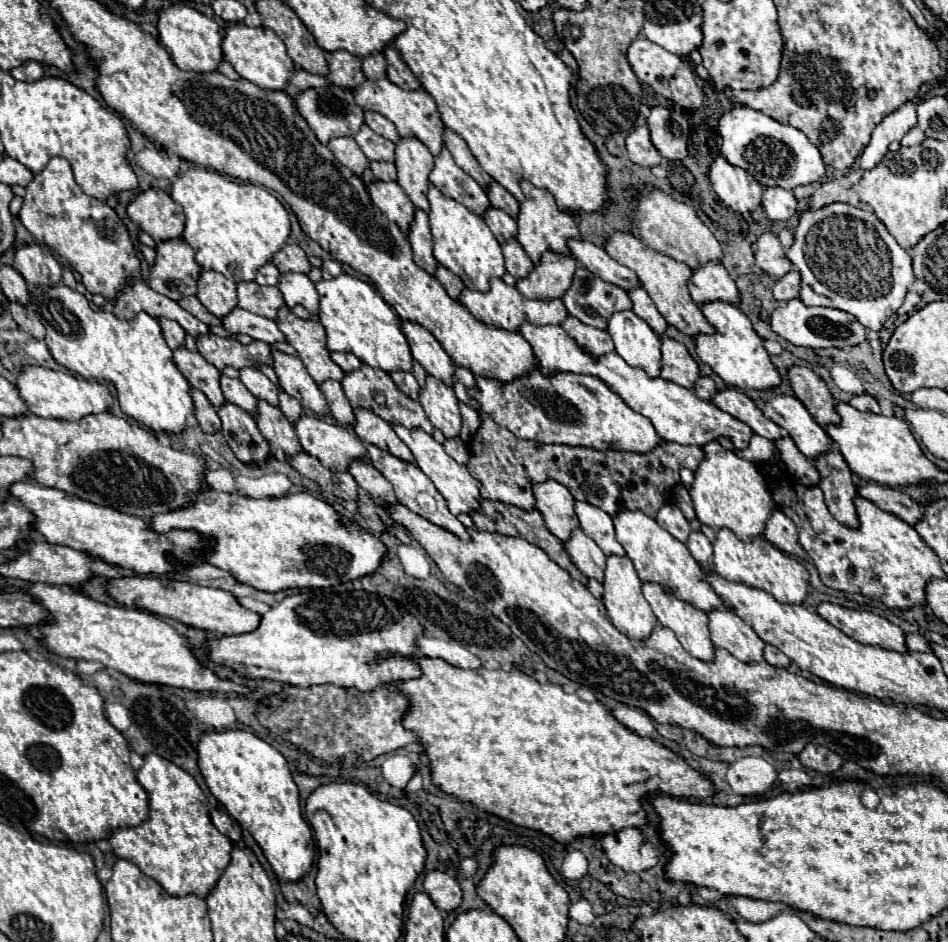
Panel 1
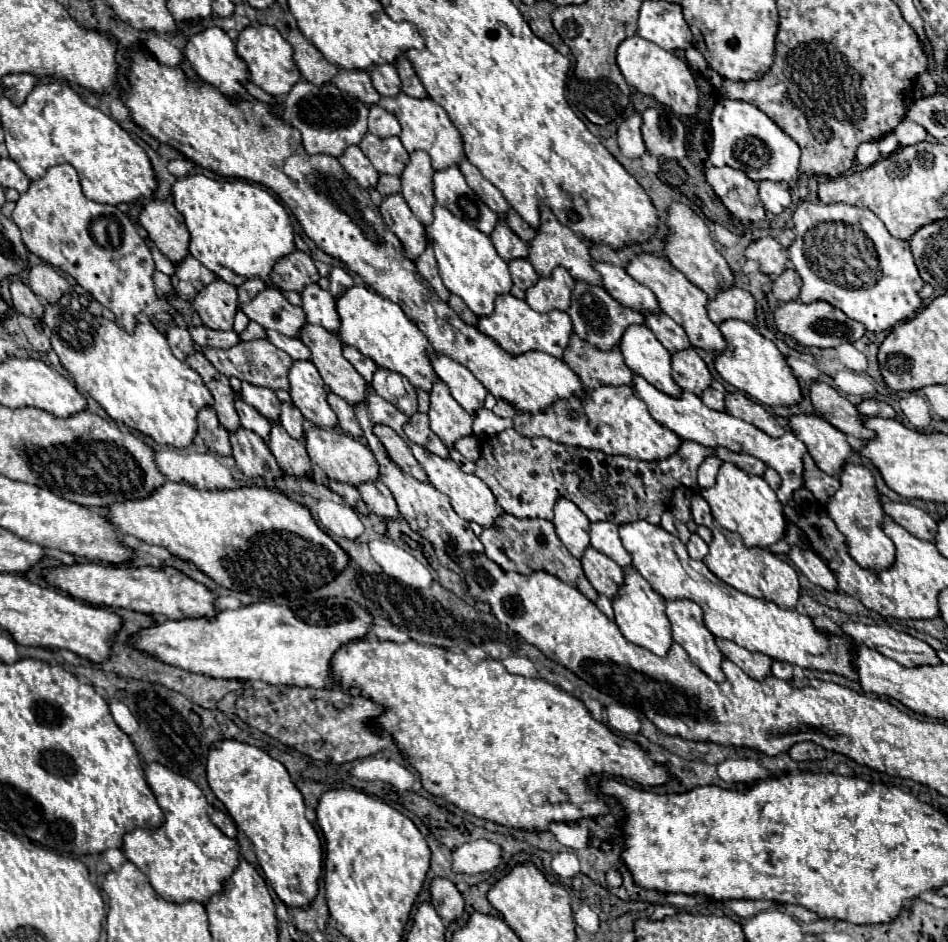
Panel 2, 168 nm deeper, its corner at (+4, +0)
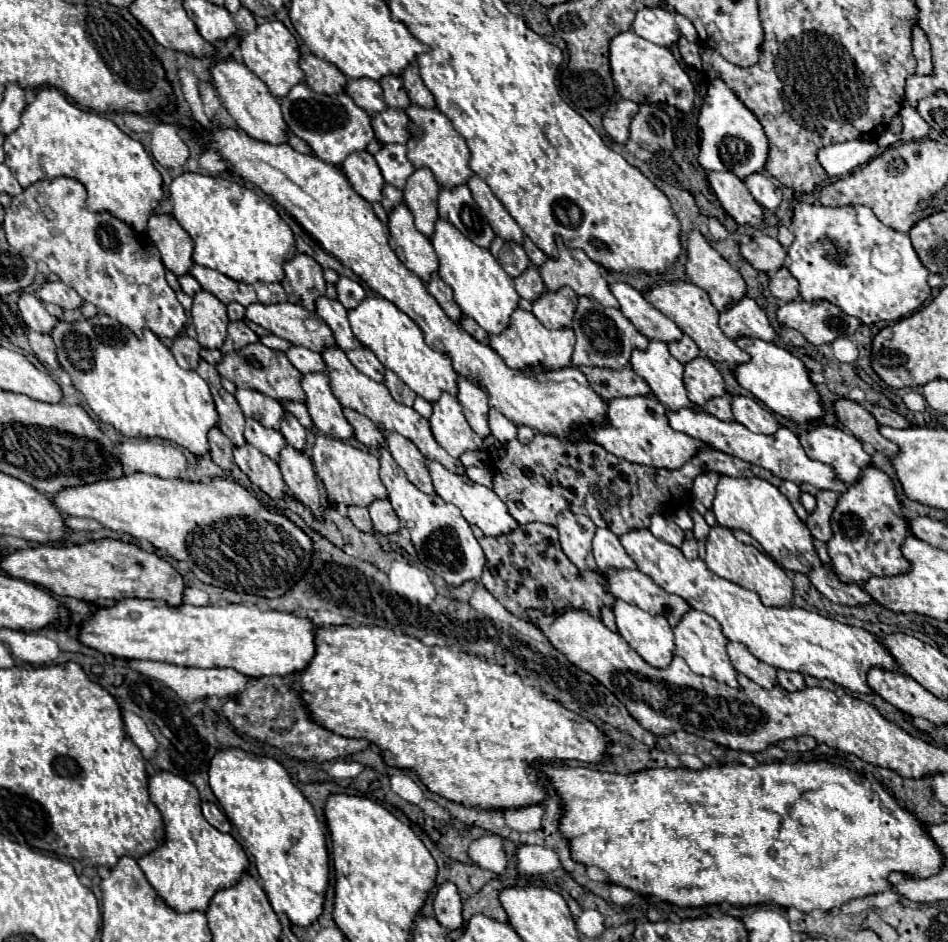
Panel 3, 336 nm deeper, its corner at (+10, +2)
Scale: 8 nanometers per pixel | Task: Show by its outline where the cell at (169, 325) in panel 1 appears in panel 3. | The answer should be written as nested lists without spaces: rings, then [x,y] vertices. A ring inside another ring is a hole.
[[[186,334],[176,336],[172,346],[170,346],[170,352],[174,354],[176,362],[182,368],[186,368],[186,370],[196,370],[198,368],[198,362],[200,362],[200,356],[198,356],[200,344],[194,338],[190,338]]]

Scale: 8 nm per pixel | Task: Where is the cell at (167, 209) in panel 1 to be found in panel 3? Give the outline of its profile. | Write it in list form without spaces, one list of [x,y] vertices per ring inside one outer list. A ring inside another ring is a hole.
[[[152,214],[148,218],[148,238],[156,244],[160,250],[162,262],[168,270],[172,270],[176,276],[188,274],[192,260],[192,248],[194,242],[188,236],[188,232],[176,222],[170,214]]]

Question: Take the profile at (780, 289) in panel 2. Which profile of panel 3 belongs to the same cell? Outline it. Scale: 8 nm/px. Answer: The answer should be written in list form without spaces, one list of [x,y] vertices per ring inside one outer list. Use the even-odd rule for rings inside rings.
[[[780,268],[772,278],[770,278],[770,292],[782,302],[792,302],[798,300],[798,284],[796,278],[788,272],[788,268]]]

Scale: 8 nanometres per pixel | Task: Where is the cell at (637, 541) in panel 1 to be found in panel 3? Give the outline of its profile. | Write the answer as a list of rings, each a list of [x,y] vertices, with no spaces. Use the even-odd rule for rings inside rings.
[[[648,528],[626,532],[620,536],[620,542],[640,572],[648,574],[668,594],[684,598],[690,608],[702,610],[716,618],[722,626],[722,634],[730,642],[744,644],[758,660],[774,668],[792,670],[814,678],[828,678],[852,692],[862,694],[872,694],[872,690],[866,686],[866,674],[870,668],[898,668],[886,648],[876,642],[874,634],[862,628],[840,624],[838,620],[808,612],[804,608],[764,606],[756,592],[712,574],[700,558],[688,560],[676,546],[656,538]]]

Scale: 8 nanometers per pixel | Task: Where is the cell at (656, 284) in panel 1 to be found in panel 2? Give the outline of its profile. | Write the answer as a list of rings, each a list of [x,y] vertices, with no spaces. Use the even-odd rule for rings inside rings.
[[[642,254],[642,256],[638,256],[630,262],[626,272],[636,282],[640,282],[642,286],[650,288],[656,294],[662,312],[668,314],[674,322],[678,322],[686,330],[686,334],[688,334],[694,348],[712,350],[716,354],[720,354],[728,348],[728,342],[724,340],[720,328],[714,322],[710,322],[710,318],[708,318],[708,312],[706,312],[708,296],[698,286],[694,286],[680,270],[676,270],[668,260],[658,258],[658,256],[650,256],[650,254]]]

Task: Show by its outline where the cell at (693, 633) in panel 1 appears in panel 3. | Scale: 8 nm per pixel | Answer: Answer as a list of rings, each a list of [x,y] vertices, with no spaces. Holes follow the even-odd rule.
[[[688,610],[678,626],[672,628],[674,630],[674,642],[676,642],[676,654],[682,656],[686,660],[686,664],[690,666],[692,672],[700,674],[700,676],[706,676],[706,678],[712,678],[716,682],[724,682],[732,688],[738,688],[738,682],[736,682],[736,670],[734,666],[730,664],[730,658],[726,654],[726,638],[722,634],[722,628],[720,624],[708,616],[706,612],[698,612],[698,610]]]

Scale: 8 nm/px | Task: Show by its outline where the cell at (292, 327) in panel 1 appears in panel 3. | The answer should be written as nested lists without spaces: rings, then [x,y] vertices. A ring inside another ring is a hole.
[[[328,346],[322,350],[322,358],[326,362],[326,374],[330,378],[330,388],[334,392],[334,396],[340,400],[340,404],[344,408],[352,408],[356,412],[360,412],[362,416],[368,416],[372,422],[378,422],[382,424],[388,432],[398,432],[402,434],[404,438],[408,438],[410,442],[416,444],[416,448],[422,452],[424,458],[430,458],[430,460],[436,460],[440,462],[444,468],[448,468],[450,472],[454,474],[464,474],[464,466],[458,458],[452,458],[436,440],[434,436],[430,436],[430,424],[426,418],[422,418],[414,408],[408,408],[404,404],[398,404],[394,402],[394,398],[390,396],[388,388],[382,384],[382,382],[376,382],[364,374],[360,374],[352,364],[350,360],[346,358],[344,350],[342,348],[336,348],[336,346]]]

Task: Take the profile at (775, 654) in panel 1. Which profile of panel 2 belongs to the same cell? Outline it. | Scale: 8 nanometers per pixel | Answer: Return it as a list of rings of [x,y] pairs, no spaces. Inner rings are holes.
[[[772,662],[772,676],[780,680],[792,680],[792,666],[786,662]]]

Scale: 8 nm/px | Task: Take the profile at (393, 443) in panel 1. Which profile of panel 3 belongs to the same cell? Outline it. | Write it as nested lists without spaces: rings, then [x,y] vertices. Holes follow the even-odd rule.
[[[390,432],[386,436],[386,446],[392,454],[392,458],[396,460],[396,464],[406,472],[408,480],[420,488],[426,494],[432,494],[432,480],[428,474],[428,468],[424,466],[424,456],[420,454],[420,450],[404,436],[400,436],[398,432]]]

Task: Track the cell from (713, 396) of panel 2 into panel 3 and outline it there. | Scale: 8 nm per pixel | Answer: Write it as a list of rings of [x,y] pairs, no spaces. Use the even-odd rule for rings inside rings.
[[[716,396],[708,400],[702,406],[708,414],[714,414],[720,420],[732,420],[732,410],[730,410],[730,396]]]

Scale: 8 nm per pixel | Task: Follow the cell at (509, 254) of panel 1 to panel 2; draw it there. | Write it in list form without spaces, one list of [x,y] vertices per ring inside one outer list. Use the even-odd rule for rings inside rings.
[[[512,260],[508,266],[510,266],[510,274],[512,274],[512,280],[514,280],[514,286],[518,286],[524,292],[528,288],[532,288],[540,278],[528,260]]]

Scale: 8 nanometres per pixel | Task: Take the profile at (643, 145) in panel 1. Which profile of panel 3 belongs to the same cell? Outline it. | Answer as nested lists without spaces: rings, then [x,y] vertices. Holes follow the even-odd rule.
[[[620,100],[604,114],[604,130],[610,134],[610,138],[618,144],[626,144],[630,138],[630,122],[638,112],[638,104],[632,100]]]

